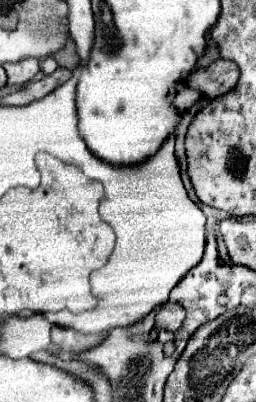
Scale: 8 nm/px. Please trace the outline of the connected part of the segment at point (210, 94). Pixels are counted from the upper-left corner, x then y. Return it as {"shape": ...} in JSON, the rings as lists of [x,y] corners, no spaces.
{"shape":[[[216,60],[212,62],[210,66],[206,68],[198,68],[194,70],[186,84],[190,88],[196,88],[200,90],[202,98],[216,98],[216,96],[222,96],[224,92],[228,92],[230,88],[234,88],[236,80],[238,80],[238,74],[240,70],[236,68],[236,64],[228,62],[228,60]]]}

